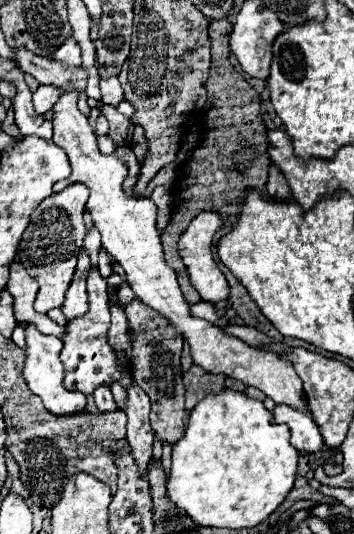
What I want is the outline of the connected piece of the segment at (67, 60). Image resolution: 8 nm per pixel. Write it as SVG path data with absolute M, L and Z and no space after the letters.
M68 39L54 55L56 61L64 63L64 65L80 65L80 47L76 43L76 39Z

